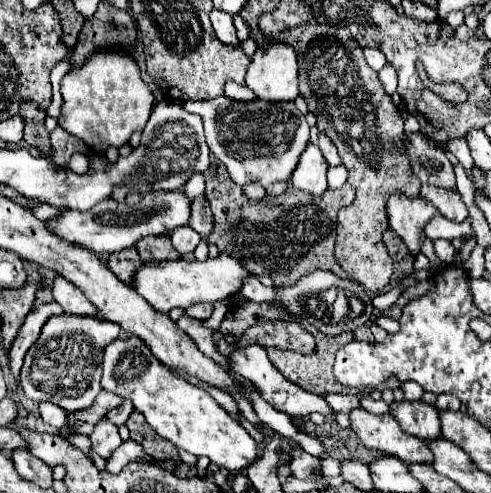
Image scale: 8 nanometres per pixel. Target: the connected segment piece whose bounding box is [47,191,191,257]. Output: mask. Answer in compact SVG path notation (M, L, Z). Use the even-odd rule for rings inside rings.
M183 191L177 193L145 193L143 201L137 207L127 207L125 203L115 203L113 199L101 201L91 211L75 211L75 209L63 209L61 215L47 221L49 231L53 231L57 237L81 245L101 257L135 245L145 235L169 235L177 225L187 225L191 215L191 201L183 195Z

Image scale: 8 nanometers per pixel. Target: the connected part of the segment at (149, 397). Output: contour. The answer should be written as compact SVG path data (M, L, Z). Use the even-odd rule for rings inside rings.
M135 335L125 339L119 337L105 347L101 387L131 401L135 409L145 415L157 435L169 439L175 447L185 449L187 453L197 457L205 455L231 473L241 473L257 459L255 439L235 423L205 389L191 385L183 377L175 377L165 365L161 365L145 341Z

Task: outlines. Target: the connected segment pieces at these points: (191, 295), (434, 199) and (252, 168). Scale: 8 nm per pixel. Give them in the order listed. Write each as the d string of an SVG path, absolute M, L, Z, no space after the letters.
M225 253L215 259L209 257L203 263L187 261L181 257L177 261L143 263L133 275L133 289L137 289L137 293L145 297L145 301L149 301L149 305L153 305L155 309L161 309L161 313L169 313L173 307L187 309L195 303L223 301L239 291L241 281L247 275L249 273L245 273L245 269L241 269L241 265L237 265L237 261Z
M421 187L421 195L425 199L429 199L433 205L437 205L437 209L441 211L443 217L447 217L449 221L461 223L467 219L467 207L461 199L461 193L457 189L439 189L439 187Z
M221 95L205 101L185 101L183 107L201 115L211 153L227 167L237 185L257 183L267 189L277 181L289 181L301 151L309 143L309 125L293 101L233 101Z

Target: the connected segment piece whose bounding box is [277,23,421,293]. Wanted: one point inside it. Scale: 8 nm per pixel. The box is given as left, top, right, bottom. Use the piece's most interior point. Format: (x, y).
(352, 109)

